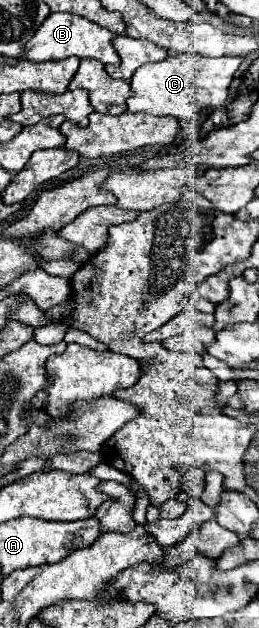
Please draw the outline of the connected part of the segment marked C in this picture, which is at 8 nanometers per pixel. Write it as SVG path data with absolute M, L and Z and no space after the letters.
M176 54L164 62L148 62L134 72L130 80L134 96L128 100L128 112L146 112L152 116L174 116L176 120L198 118L204 108L218 108L228 98L228 86L238 70L242 56L206 58L198 54Z

